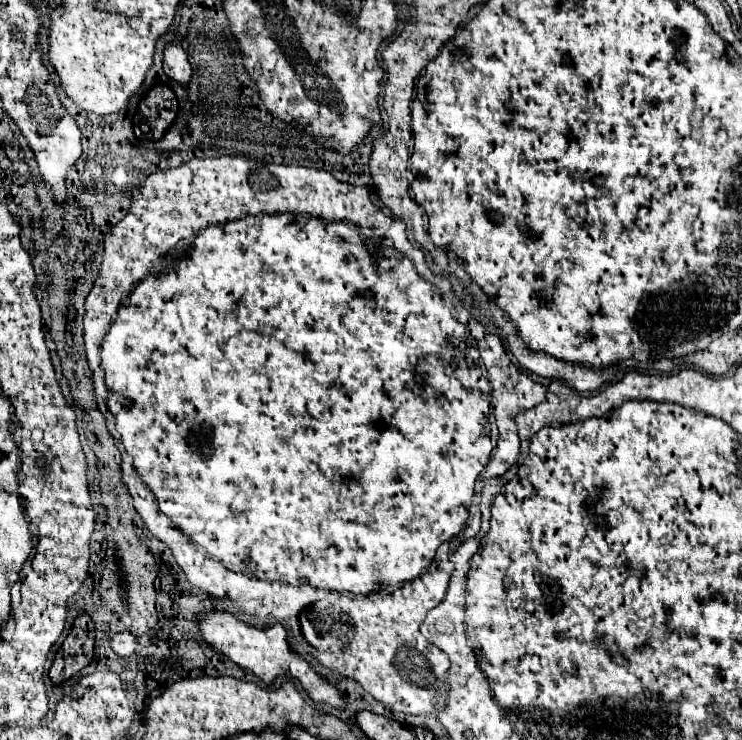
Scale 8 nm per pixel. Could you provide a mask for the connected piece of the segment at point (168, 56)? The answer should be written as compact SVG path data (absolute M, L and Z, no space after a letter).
M171 44L171 46L165 48L163 70L173 82L177 82L181 86L187 86L191 82L191 76L193 76L193 68L191 68L191 64L187 60L187 54L177 44Z

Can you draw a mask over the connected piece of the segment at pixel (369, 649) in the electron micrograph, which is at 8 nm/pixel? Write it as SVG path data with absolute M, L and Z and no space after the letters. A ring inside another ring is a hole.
M221 156L221 158L205 158L205 160L191 160L191 162L187 162L187 164L183 164L183 166L179 166L179 168L171 168L171 170L165 170L165 172L155 172L155 174L151 174L151 176L149 176L149 178L147 178L147 180L145 180L145 184L143 184L143 188L137 188L137 190L135 190L135 192L133 192L133 202L131 202L131 208L129 208L129 212L127 212L127 216L125 216L125 218L123 218L123 220L121 220L121 222L119 222L119 224L115 224L115 226L113 226L113 228L111 228L111 230L109 230L109 234L107 234L107 236L105 236L105 254L103 254L103 266L101 266L101 272L99 272L99 278L97 278L97 280L95 280L95 286L93 286L93 290L91 290L91 292L89 292L89 296L87 296L87 300L85 300L85 310L87 310L87 312L85 312L85 318L83 318L83 320L85 320L85 336L83 336L83 338L85 338L85 352L87 352L87 360L89 360L89 366L91 366L91 370L93 370L93 380L95 380L95 396L97 396L97 405L98 405L98 408L99 408L99 409L100 409L100 411L101 411L101 412L102 412L102 413L103 413L103 415L104 415L104 416L105 416L105 417L106 417L106 418L105 418L105 419L106 419L106 425L107 425L107 426L106 426L106 427L107 427L107 429L108 429L108 431L109 431L109 433L110 433L110 434L111 434L111 435L112 435L112 436L113 436L113 438L114 438L114 439L115 439L115 440L119 440L119 439L120 439L120 438L121 438L121 440L123 440L123 444L125 444L125 450L127 450L127 452L129 452L129 454L131 454L131 456L133 456L133 466L135 466L135 468L133 468L133 466L131 466L131 456L129 456L129 454L127 454L127 452L123 452L123 449L124 449L124 447L123 447L123 444L122 444L122 443L121 443L121 442L115 442L115 443L116 443L116 445L117 445L117 447L118 447L118 449L119 449L119 451L120 451L120 453L121 453L121 456L123 456L123 462L121 462L121 470L123 470L123 482L125 482L125 486L127 486L127 488L129 488L129 494L131 494L131 496L133 496L133 504L135 504L135 510L137 510L137 512L139 512L139 514L141 514L141 518L143 518L143 522L145 522L145 526L147 526L147 528L149 528L149 532L151 532L151 534L153 534L153 536L157 536L157 538L159 538L159 540L161 540L161 542L165 542L165 544L167 544L167 546L169 546L169 548L171 548L171 552L173 552L173 556L175 556L175 560L177 560L177 564L179 564L179 566L181 566L181 568L183 568L183 572L185 572L185 576L187 576L187 580L189 580L189 582L191 582L191 584L193 584L193 586L197 586L197 588L201 588L201 590L205 590L205 592L209 592L209 594L211 594L211 596L215 596L215 598L219 598L219 600L223 600L223 602L225 602L225 600L231 600L231 604L233 604L233 606L235 606L235 608L237 608L237 610L239 610L239 614L241 614L241 616L243 616L243 618L249 618L249 622L255 622L255 620L257 620L257 622L259 622L259 624L261 624L261 626L263 626L263 628L265 628L265 626L273 626L273 624L275 624L275 622L277 622L277 624L283 624L283 626L285 626L285 628L289 628L289 630L291 630L291 632L293 632L293 636L295 636L295 638L297 638L297 640L299 640L299 644L301 644L301 646L303 646L303 650L305 650L305 652L311 652L311 654L313 654L313 656L315 656L315 658L317 658L317 660L319 660L319 662L321 662L321 664L323 664L323 666L327 666L327 668L331 668L331 670L337 670L337 672L339 672L339 674L341 674L341 676L347 676L347 678L353 678L353 680L357 680L357 682L359 682L359 684L361 684L361 686L363 686L363 688L365 688L365 690L367 690L367 692L369 692L369 694L373 694L373 698L375 698L375 700L379 700L379 702L383 702L383 704L389 704L389 706L393 706L393 708L395 708L395 710L397 710L397 712L403 712L403 714L413 714L413 716L421 716L421 714L425 714L425 716L435 716L435 718L437 718L437 716L439 716L439 712L441 712L441 710L445 710L445 700L447 700L447 686L445 686L445 676L447 676L447 670L449 670L449 658L447 658L447 656L445 656L445 652L441 652L441 650L437 650L437 648L435 648L435 646L433 646L433 644L429 644L429 642L427 642L427 638L425 638L425 636L423 636L423 634L421 634L421 632L419 632L419 626L421 626L421 622L423 622L423 618L425 618L425 614L427 614L427 610L431 610L431 608L433 608L433 606L437 606L437 604L439 604L439 602L441 602L441 600L443 600L443 596L445 596L445 590L447 590L447 584L449 584L449 576L451 576L451 572L453 572L453 564L451 564L451 562L449 562L449 558L447 558L447 554L449 554L449 550L447 550L447 548L439 548L439 550L437 550L437 546L439 546L439 544L441 544L441 542L447 542L447 540L451 540L451 538L453 538L453 536L457 536L457 534L459 534L459 532L461 532L461 530L463 530L463 528L465 528L465 520L467 520L467 518L469 518L469 508L471 508L471 498L473 498L473 494L475 494L475 480L477 480L477 478L479 478L479 474L481 474L481 470L483 470L483 468L485 468L485 470L483 470L483 474L481 474L481 478L495 478L495 476L503 476L503 474L505 474L505 472L507 472L507 470L509 470L509 468L511 468L511 466L513 466L513 464L515 464L515 462L517 462L517 456L519 456L519 438L517 438L517 426L515 426L515 416L517 416L517 414L519 414L519 412L523 412L523 410L525 410L525 408L527 408L527 406L537 406L537 404L541 404L541 402L545 402L545 392L547 392L547 388L545 388L545 386L543 386L543 384L537 384L537 382L533 382L533 380L531 380L531 378L529 378L529 376L527 376L527 374L523 374L523 372L521 372L521 370L519 370L519 368L517 368L517 366L515 366L515 364L513 364L513 362L511 362L511 360L509 360L509 356L507 356L507 352L505 352L505 348L503 348L503 344L501 344L501 340L499 340L499 336L497 336L497 334L491 334L491 332L487 332L487 330L485 330L485 326L483 326L483 324L479 324L479 322L477 322L477 320L475 320L475 318L473 318L473 316L469 316L469 314L467 314L467 318L465 318L465 324L467 324L467 326L469 326L469 330L471 330L471 334L473 334L473 338L475 338L475 340L477 340L477 342L473 342L473 338L471 338L471 336L469 336L469 330L467 330L467 328L465 328L465 326L463 326L463 324L461 324L461 322L459 322L459 320L455 320L455 316L453 316L453 312L451 312L451 308L449 308L449 306L447 306L447 304L445 304L445 302L443 302L443 298L441 298L441 296L439 296L439 294L437 294L437 290L435 290L435 288L433 288L433 286L431 286L431 284L429 284L429 282L427 282L427 280L429 280L429 276L431 276L431 270L429 270L429 266L427 266L427 264L425 264L425 256L423 256L423 252L421 252L421 250L415 250L415 248L413 248L413 246L411 246L411 242L409 242L409 240L407 240L407 236L405 236L405 224L403 224L403 222L401 222L401 220L393 220L393 218L391 218L391 216L387 216L387 214L383 214L383 210L381 210L381 208L377 208L377 206L375 206L375 204L373 204L373 200L371 200L371 196L369 196L369 194L371 194L371 192L369 192L369 190L367 190L367 188L365 188L365 186L351 186L351 184L347 184L347 182L339 182L339 180L337 180L337 178L333 178L333 176L331 176L331 174L329 174L329 172L325 172L325 170L315 170L315 168L305 168L305 166L279 166L279 164L267 164L267 162L261 162L261 160L249 160L249 158L245 158L245 156ZM279 212L299 212L299 214L309 214L309 216L299 216L299 218L297 218L297 216L295 216L295 214L279 214ZM181 238L195 238L195 240L193 240L193 244L191 244L191 248L189 248L189 250L187 250L187 252L185 252L185 256L183 256L183 258L171 258L171 256L165 256L165 254L167 254L167 250L169 250L169 248L173 248L173 246L175 246L175 244L177 244L177 242L179 242L179 240L181 240ZM479 352L481 352L481 358L483 358L483 362L485 362L485 368L487 368L487 376L489 376L489 382L487 382L487 378L485 378L485 374L483 374L483 370L481 370L481 366L479 366ZM491 396L493 396L493 406L495 406L495 408L493 408L493 414L495 414L495 420L497 420L497 428L499 428L499 434L501 434L501 438L499 438L499 444L501 444L501 448L499 448L499 450L497 450L497 454L491 454L491 450L493 450L493 444L491 444L491 426L489 426L489 424L491 424L491 422L489 422L489 414L491 414ZM511 442L517 442L517 448L505 448L505 446L511 446ZM235 572L241 572L241 573L243 573L243 574L246 574L246 575L249 575L249 576L252 576L252 577L255 577L255 578L249 578L249 584L247 584L247 586L243 586L243 588L239 588L239 574L235 574ZM397 582L403 582L403 584L401 584L401 586L397 586L397 588L395 588L395 592L390 592L390 591L389 591L389 590L387 590L387 592L377 592L377 594L371 594L371 592L375 592L375 590L379 590L379 588L385 588L385 586L393 586L393 584L397 584ZM299 584L311 584L311 586L315 586L315 588L323 588L323 590L337 590L337 592L333 592L333 593L338 593L338 592L351 592L351 594L369 594L369 595L368 595L368 596L365 596L365 600L363 600L363 597L364 597L364 596L362 596L362 595L357 595L357 596L353 596L353 595L351 595L351 594L348 594L348 593L340 593L340 594L343 594L343 596L351 596L351 598L347 598L347 610L345 610L345 614L347 614L347 616L349 616L349 624L347 624L347 622L345 622L345 624L343 624L343 622L337 622L337 624L335 624L335 622L333 622L333 620L331 620L331 622L323 622L323 620L321 620L321 622L311 622L311 623L312 623L312 626L313 626L313 628L315 628L315 632L317 632L317 636L318 636L318 639L317 639L317 642L316 642L316 643L315 643L315 646L311 646L311 644L307 644L307 638L305 638L305 636L303 636L303 630L301 630L301 622L299 622L299 616L301 616L301 612L306 612L306 613L307 613L307 616L308 616L308 618L309 618L309 620L310 620L310 621L311 621L311 620L313 620L313 618L315 618L315 616L313 616L313 610L317 610L317 608L319 608L319 606L325 606L325 602L329 602L329 600L327 600L327 599L322 599L322 600L321 600L321 594L319 594L319 590L309 590L309 586L307 586L307 592L305 592L305 590L303 590L303 588L293 588L293 586L299 586ZM401 648L405 648L405 650L409 650L409 652L417 652L417 654L419 654L419 656L395 656L395 654L397 654L397 652L399 652L399 650L401 650Z

